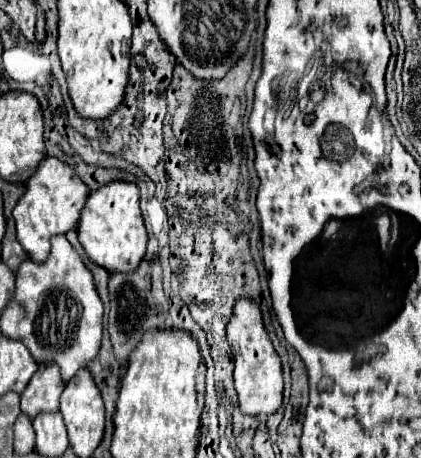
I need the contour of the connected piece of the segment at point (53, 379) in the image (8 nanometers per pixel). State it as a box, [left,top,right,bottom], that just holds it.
[22,364,64,418]

